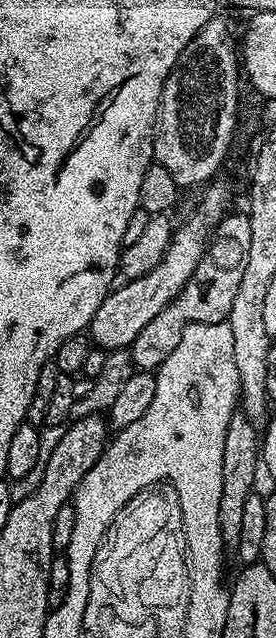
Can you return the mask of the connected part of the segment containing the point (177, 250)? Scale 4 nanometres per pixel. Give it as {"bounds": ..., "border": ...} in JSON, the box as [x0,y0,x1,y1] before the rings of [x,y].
{"bounds":[88,185,230,351],"border":[[[213,185],[205,190],[207,193],[198,205],[202,213],[192,214],[183,225],[179,224],[175,228],[174,239],[164,259],[160,259],[160,263],[156,263],[156,267],[152,267],[148,275],[131,281],[123,280],[122,286],[119,284],[106,294],[88,326],[89,339],[97,348],[107,351],[129,349],[136,335],[140,335],[140,331],[144,331],[144,327],[148,327],[148,323],[152,323],[152,319],[156,319],[156,315],[160,315],[160,311],[164,311],[164,307],[168,307],[168,303],[172,303],[176,295],[180,295],[184,283],[192,279],[192,271],[196,271],[196,263],[200,263],[200,259],[206,254],[206,246],[218,222],[227,212],[226,204],[230,201],[228,186]]]}

